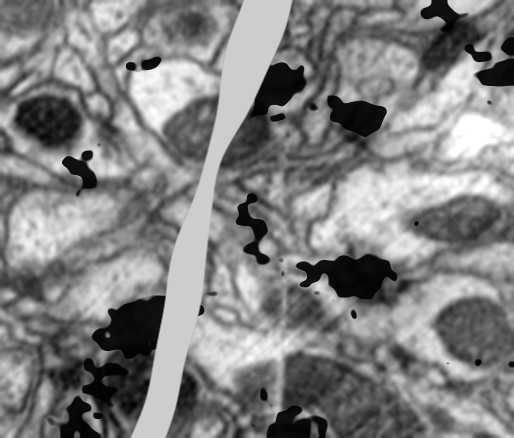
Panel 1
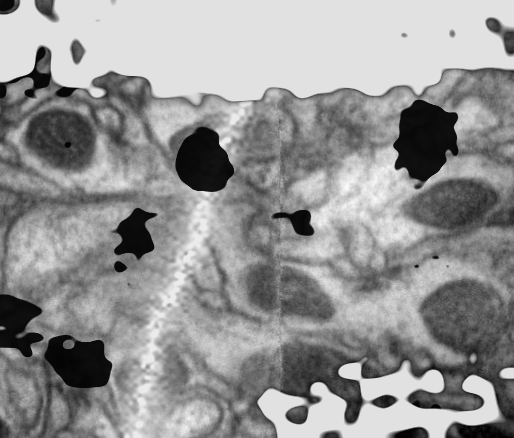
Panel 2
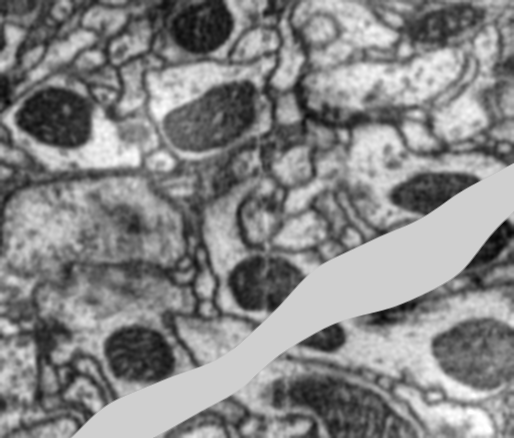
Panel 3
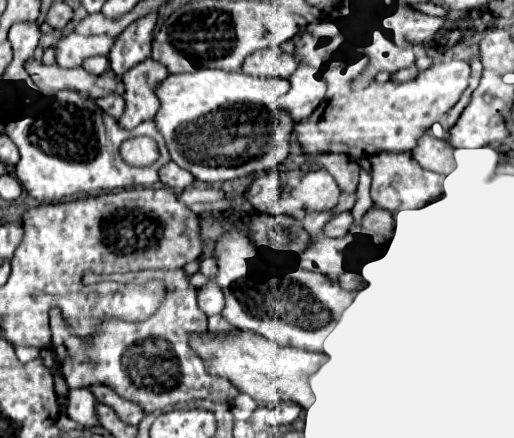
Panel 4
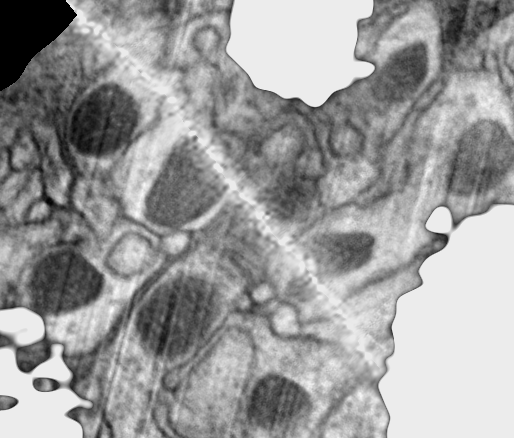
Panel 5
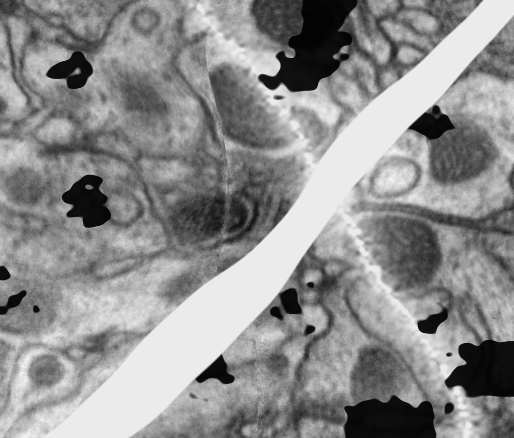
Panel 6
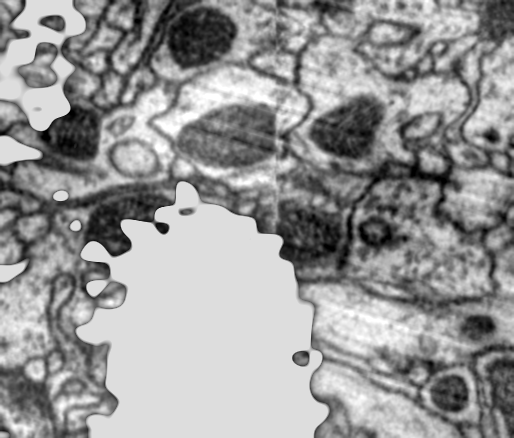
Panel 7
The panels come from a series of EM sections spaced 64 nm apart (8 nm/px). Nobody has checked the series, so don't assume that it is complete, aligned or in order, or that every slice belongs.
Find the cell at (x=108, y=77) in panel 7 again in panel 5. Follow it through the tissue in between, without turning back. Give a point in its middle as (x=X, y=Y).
(x=77, y=228)

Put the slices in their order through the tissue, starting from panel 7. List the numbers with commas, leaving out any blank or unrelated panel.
7, 6, 5, 4, 3, 2, 1

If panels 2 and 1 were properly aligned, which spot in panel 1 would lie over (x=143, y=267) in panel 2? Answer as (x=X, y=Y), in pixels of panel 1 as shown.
(x=136, y=253)

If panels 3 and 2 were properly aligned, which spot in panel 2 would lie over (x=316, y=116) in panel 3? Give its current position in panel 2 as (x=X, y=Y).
(x=340, y=137)

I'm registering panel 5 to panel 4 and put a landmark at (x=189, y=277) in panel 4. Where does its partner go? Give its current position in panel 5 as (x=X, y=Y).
(x=249, y=315)

